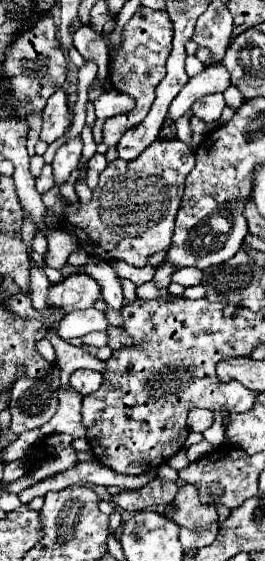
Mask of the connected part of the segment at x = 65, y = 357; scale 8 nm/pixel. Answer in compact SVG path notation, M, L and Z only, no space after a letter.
M53 329L46 331L45 338L51 341L55 355L57 355L55 363L59 365L59 371L61 371L61 387L69 386L71 373L77 371L77 369L93 369L93 371L99 371L99 373L105 371L103 361L85 353L81 347L73 347L71 343L59 339Z

